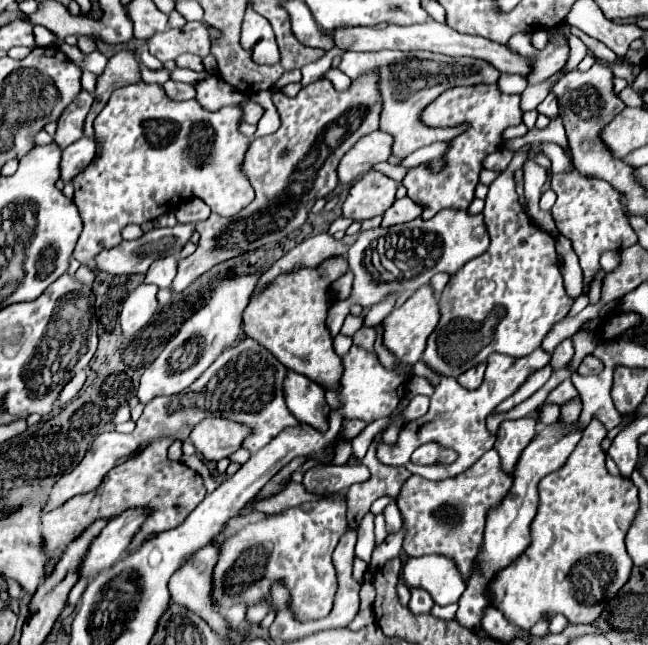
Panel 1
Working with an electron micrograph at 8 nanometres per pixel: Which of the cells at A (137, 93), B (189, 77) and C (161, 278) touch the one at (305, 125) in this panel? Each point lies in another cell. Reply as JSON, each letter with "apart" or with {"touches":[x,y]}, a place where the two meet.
{"A":{"touches":[249,184]},"B":"apart","C":{"touches":[176,272]}}

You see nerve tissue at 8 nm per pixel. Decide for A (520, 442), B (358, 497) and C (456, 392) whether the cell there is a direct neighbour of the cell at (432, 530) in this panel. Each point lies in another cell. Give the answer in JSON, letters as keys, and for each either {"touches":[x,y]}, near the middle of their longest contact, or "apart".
{"A":{"touches":[500,463]},"B":{"touches":[401,487]},"C":{"touches":[452,476]}}

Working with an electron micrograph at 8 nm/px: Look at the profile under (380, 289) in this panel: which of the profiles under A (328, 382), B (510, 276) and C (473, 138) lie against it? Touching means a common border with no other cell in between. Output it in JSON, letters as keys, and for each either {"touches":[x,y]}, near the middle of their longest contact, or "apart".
{"A":{"touches":[325,320]},"B":{"touches":[483,251]},"C":{"touches":[441,210]}}

